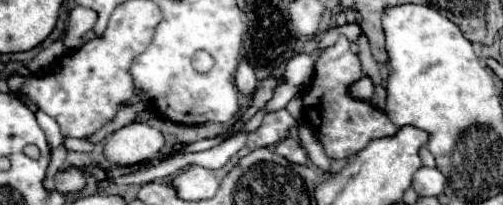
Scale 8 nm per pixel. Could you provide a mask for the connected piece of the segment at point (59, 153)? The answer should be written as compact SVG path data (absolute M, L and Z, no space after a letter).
M59 145L59 147L55 147L55 149L51 151L51 165L49 165L47 179L45 179L45 187L47 187L47 189L55 189L55 187L53 187L53 175L67 165L67 153L69 153L69 151L65 149L65 145Z

